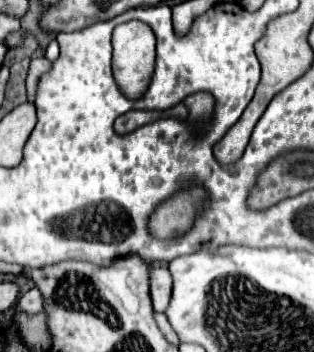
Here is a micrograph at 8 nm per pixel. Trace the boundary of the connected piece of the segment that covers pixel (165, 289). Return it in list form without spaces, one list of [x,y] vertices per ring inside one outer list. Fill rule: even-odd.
[[[154,265],[154,271],[150,273],[150,291],[152,291],[152,303],[158,309],[158,313],[164,313],[168,309],[170,297],[172,297],[172,275],[168,267]]]

